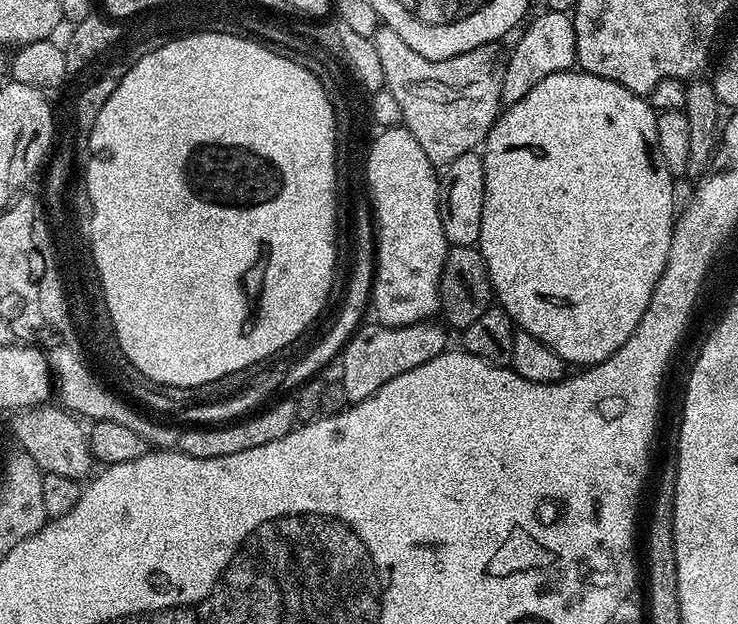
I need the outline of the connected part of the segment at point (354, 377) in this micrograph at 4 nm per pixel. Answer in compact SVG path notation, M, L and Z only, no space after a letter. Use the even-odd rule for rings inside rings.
M379 322L361 323L352 333L348 343L339 357L340 376L338 383L346 390L349 402L365 400L376 395L386 382L398 378L398 374L406 374L406 370L414 370L414 366L422 366L422 362L430 362L430 358L438 358L449 347L449 333L436 325L436 322L411 324L391 328Z

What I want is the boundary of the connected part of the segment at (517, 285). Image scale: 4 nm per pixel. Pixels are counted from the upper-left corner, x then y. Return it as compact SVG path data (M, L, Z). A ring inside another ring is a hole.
M569 70L552 73L544 78L524 98L507 105L492 123L482 145L484 158L484 205L482 206L482 230L478 245L488 267L495 299L513 325L526 334L534 334L538 342L550 346L554 354L564 359L565 365L591 366L610 358L634 334L634 326L646 314L646 306L654 294L654 286L668 261L672 241L672 225L678 212L676 196L672 193L673 173L664 165L658 150L657 111L645 97L626 90L610 78L598 78L589 72Z

